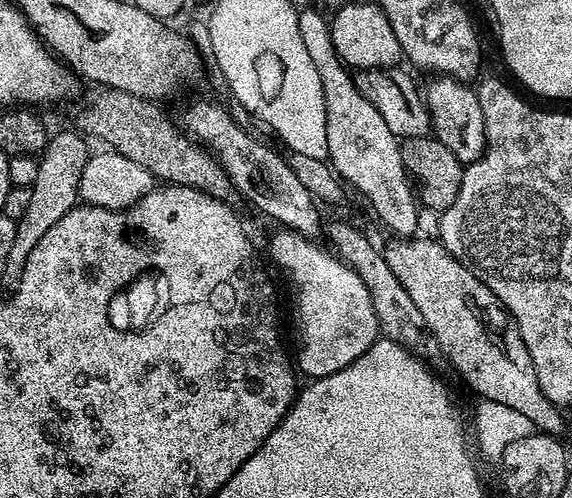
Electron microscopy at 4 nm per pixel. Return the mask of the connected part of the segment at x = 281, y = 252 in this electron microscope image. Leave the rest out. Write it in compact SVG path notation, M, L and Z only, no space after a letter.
M288 228L280 231L269 242L269 254L277 261L277 266L285 270L293 290L297 293L297 318L301 321L301 347L295 350L295 362L302 375L310 374L310 379L326 378L351 364L379 337L375 308L363 280L336 253L328 254L311 238L305 238Z

